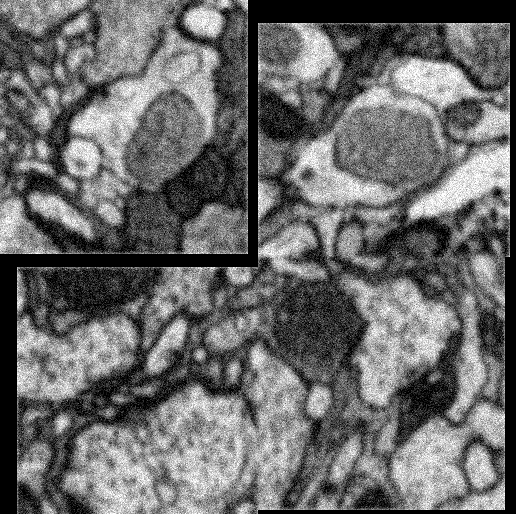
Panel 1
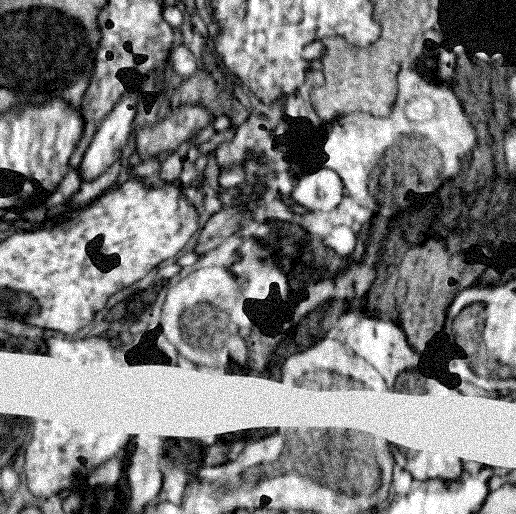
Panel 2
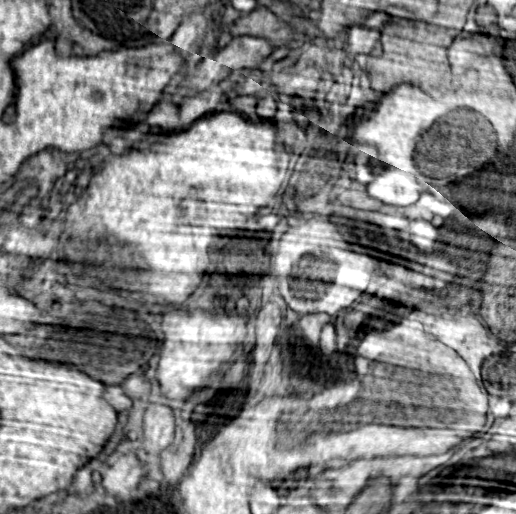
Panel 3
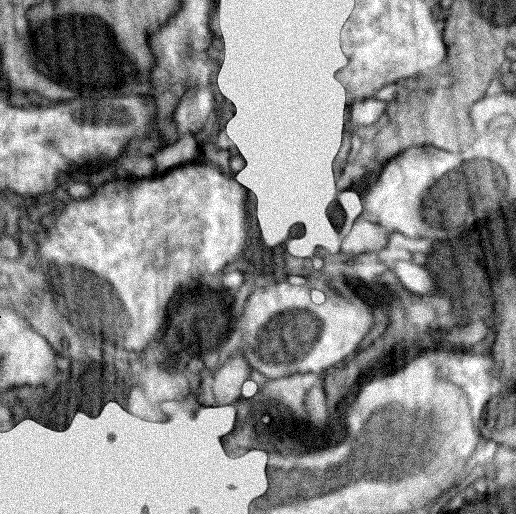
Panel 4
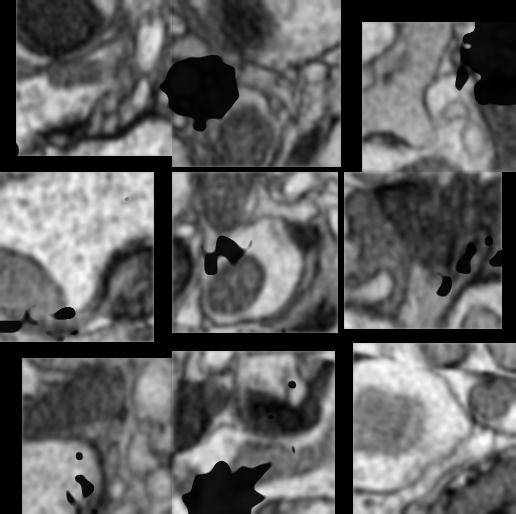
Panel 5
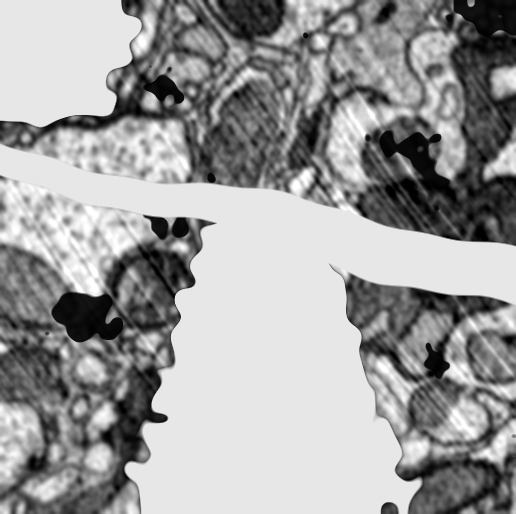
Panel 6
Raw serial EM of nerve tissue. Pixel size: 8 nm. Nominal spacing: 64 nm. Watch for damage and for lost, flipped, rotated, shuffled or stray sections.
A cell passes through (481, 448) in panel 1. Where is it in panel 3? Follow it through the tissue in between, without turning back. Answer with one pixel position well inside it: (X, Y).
(264, 502)

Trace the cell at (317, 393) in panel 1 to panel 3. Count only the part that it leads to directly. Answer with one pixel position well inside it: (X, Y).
(116, 397)

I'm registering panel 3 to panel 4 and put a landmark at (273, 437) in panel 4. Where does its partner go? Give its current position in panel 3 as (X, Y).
(293, 379)

